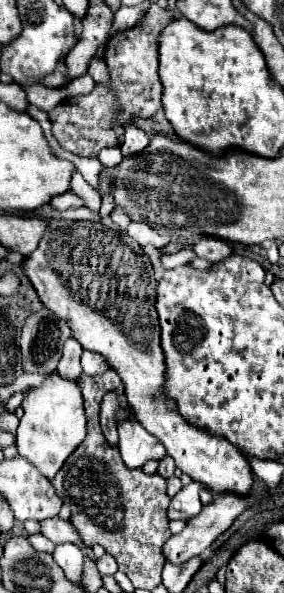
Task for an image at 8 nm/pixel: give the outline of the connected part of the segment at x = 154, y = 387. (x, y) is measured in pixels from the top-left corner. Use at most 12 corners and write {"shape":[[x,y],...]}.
{"shape":[[46,219],[22,269],[120,375],[136,419],[212,493],[248,459],[160,397],[154,269],[124,231]]}

